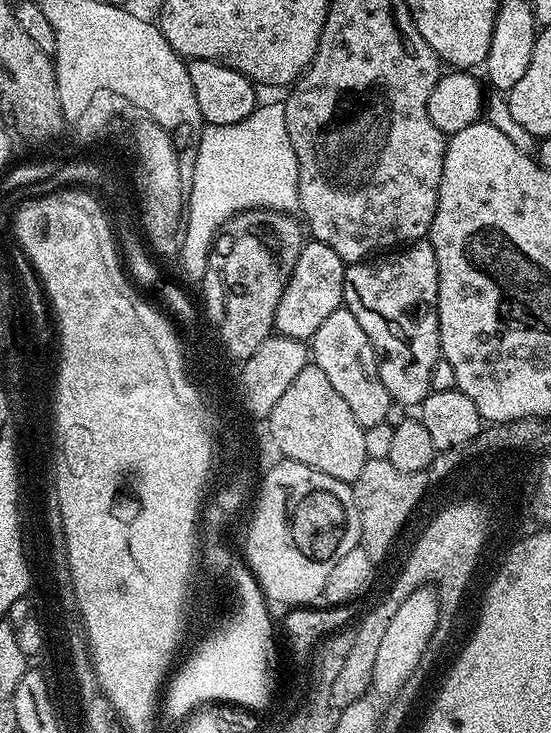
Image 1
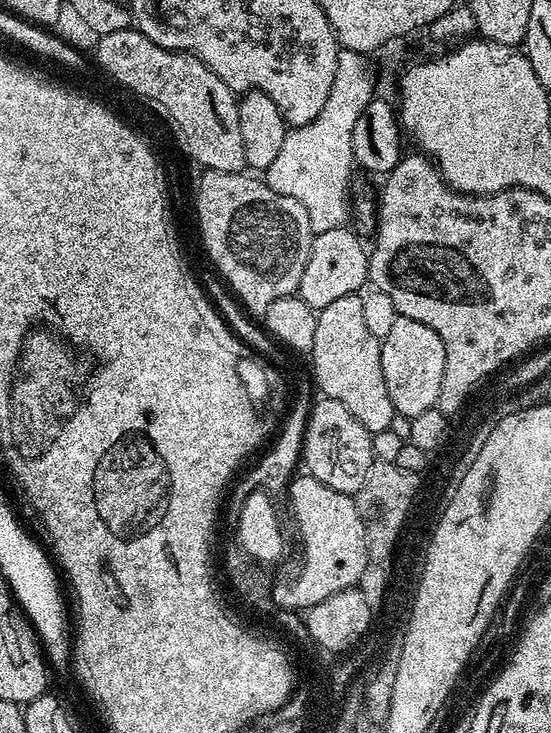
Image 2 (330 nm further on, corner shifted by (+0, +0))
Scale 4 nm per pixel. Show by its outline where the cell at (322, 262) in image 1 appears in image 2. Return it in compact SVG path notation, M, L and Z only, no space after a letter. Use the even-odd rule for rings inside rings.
M348 226L313 235L310 258L306 258L306 270L302 270L302 282L298 293L300 300L306 302L306 306L317 310L325 308L337 298L357 295L361 291L359 288L369 283L369 249L359 238L361 239Z

